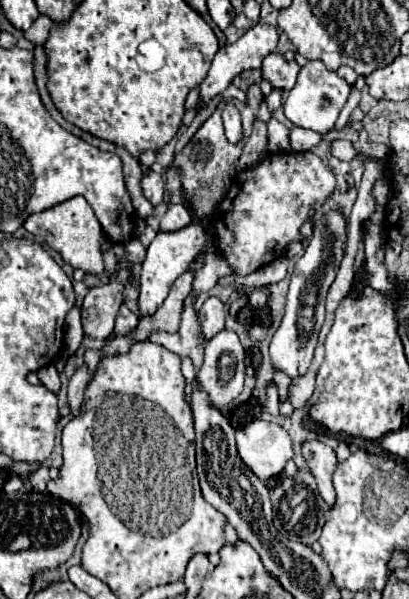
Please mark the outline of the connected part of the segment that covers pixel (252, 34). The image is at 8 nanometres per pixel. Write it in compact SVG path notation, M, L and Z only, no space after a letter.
M256 23L256 25L250 27L236 43L222 47L222 49L216 53L216 57L214 57L214 61L211 63L210 71L208 71L208 75L206 75L206 79L200 83L200 101L202 101L202 105L198 107L198 111L204 109L204 107L206 107L216 95L220 95L224 89L228 89L228 85L232 83L232 79L234 79L240 71L244 71L244 69L260 69L264 57L266 57L268 53L272 53L272 51L276 49L276 45L278 45L278 31L276 31L276 27L272 27L272 25L268 25L268 23Z

